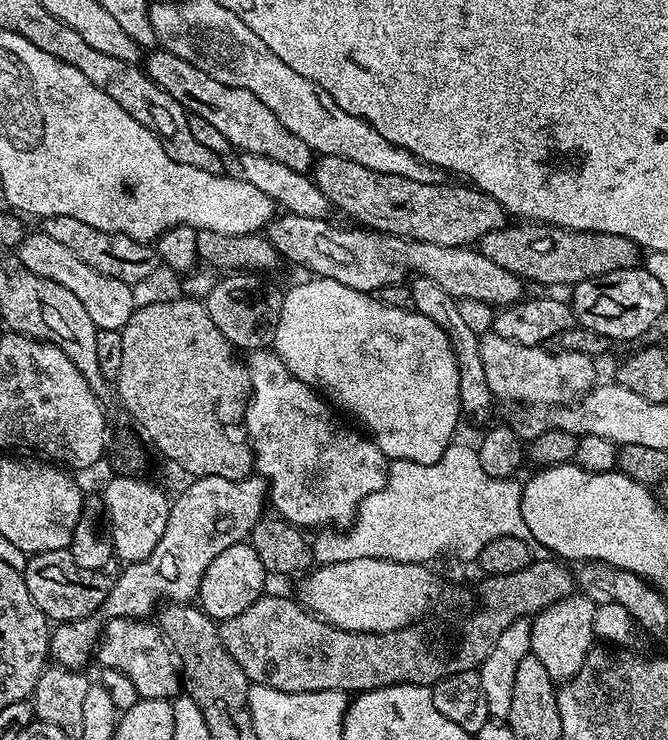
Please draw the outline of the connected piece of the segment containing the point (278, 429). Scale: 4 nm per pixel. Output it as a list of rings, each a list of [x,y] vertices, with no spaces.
[[[256,350],[249,356],[252,357],[246,360],[246,371],[250,377],[250,399],[244,410],[243,425],[248,429],[255,471],[268,482],[271,507],[273,504],[279,515],[301,530],[328,530],[343,525],[340,524],[343,520],[351,521],[356,507],[370,494],[382,490],[386,482],[386,457],[382,450],[378,450],[376,443],[359,431],[347,432],[328,424],[315,432],[312,429],[314,390],[311,386],[292,375],[275,351]]]

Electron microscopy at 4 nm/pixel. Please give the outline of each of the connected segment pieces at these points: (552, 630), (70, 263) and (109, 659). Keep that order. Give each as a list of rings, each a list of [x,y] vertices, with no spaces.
[[[579,596],[565,597],[558,603],[551,604],[540,613],[537,613],[531,621],[531,655],[534,655],[546,667],[555,682],[568,680],[576,673],[593,647],[596,640],[594,626],[594,614],[597,605],[591,597]]]
[[[42,230],[29,231],[19,248],[15,249],[14,256],[34,274],[50,278],[50,282],[58,282],[58,286],[66,286],[66,290],[71,290],[78,302],[82,302],[86,314],[90,314],[97,330],[119,332],[136,313],[138,299],[136,300],[135,294],[132,293],[135,292],[133,285],[118,278],[110,278],[106,274],[98,274],[98,270],[86,266],[82,258],[77,258],[70,249],[61,246]]]
[[[140,618],[109,620],[102,630],[94,656],[101,669],[116,668],[134,682],[134,690],[141,700],[172,700],[181,691],[182,676],[177,661],[155,623]]]

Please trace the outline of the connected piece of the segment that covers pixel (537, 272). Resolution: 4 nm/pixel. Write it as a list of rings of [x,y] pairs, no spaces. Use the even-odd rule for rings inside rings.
[[[512,222],[498,230],[490,230],[490,234],[486,234],[478,242],[478,250],[483,256],[490,258],[490,262],[502,266],[502,270],[510,270],[510,274],[521,280],[533,280],[541,286],[552,283],[576,285],[602,274],[614,274],[618,270],[637,267],[642,260],[641,245],[625,236],[579,232],[539,222]]]

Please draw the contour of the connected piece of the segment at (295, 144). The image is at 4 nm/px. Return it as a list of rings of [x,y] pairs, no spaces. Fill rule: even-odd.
[[[152,50],[143,57],[144,75],[156,83],[174,102],[183,106],[187,113],[199,114],[206,118],[223,134],[233,149],[241,148],[241,153],[250,156],[274,158],[274,162],[282,162],[282,166],[290,166],[290,170],[307,173],[314,164],[314,153],[298,134],[290,134],[282,122],[278,122],[274,112],[266,107],[250,90],[242,90],[238,86],[226,86],[226,82],[218,82],[218,78],[210,78],[198,70],[198,66],[190,66],[178,54],[170,54],[163,50]]]

